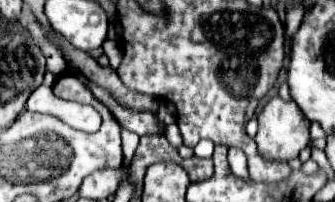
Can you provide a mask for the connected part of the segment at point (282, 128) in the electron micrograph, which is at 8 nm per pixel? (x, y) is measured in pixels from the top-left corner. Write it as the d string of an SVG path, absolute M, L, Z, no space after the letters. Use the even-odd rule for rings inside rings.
M274 95L264 109L258 115L258 133L256 133L256 143L260 153L266 159L280 159L288 161L298 157L298 153L308 145L310 141L310 121L302 115L302 111L296 107L294 101L284 101L282 97Z

